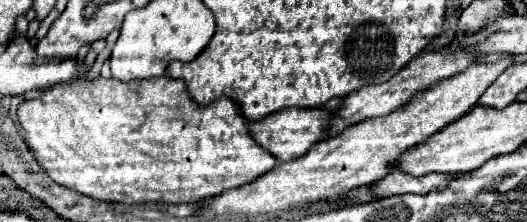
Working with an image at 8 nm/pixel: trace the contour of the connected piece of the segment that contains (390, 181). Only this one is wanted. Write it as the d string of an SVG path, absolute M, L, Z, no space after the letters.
M391 169L391 173L373 183L371 189L377 193L375 199L383 199L389 195L403 195L403 193L417 193L425 195L433 189L445 189L455 177L445 177L445 173L429 173L425 177L409 177L409 173L401 173L401 169Z

